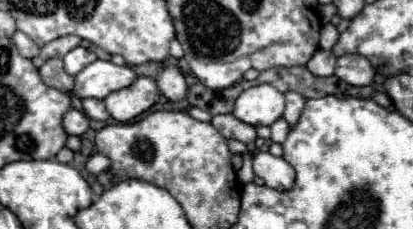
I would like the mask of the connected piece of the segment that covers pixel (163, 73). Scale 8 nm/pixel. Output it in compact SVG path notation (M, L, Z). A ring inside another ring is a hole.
M162 63L158 69L158 75L156 75L156 83L158 83L158 89L162 91L162 95L166 95L170 101L180 101L188 93L184 73L176 65Z

